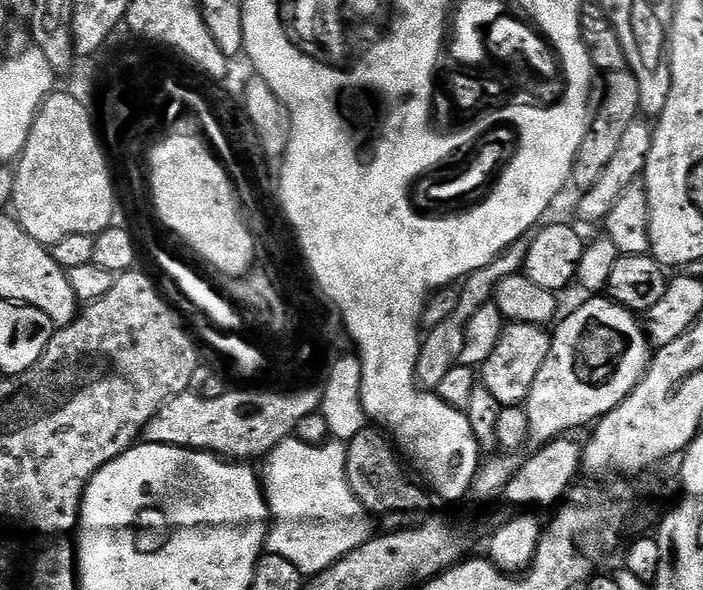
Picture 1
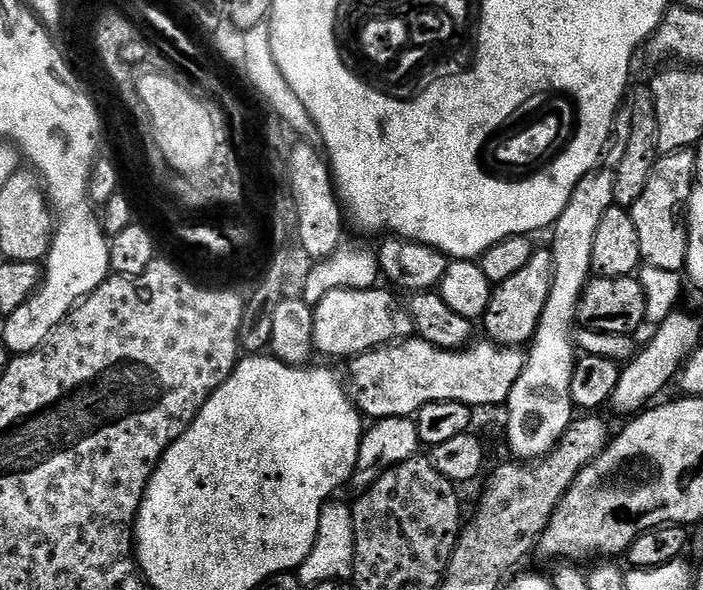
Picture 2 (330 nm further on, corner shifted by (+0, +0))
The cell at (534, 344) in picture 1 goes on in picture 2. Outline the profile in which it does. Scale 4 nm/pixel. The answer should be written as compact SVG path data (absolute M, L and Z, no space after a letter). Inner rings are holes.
M537 247L532 257L518 274L506 278L506 282L495 285L490 298L490 306L482 317L482 328L488 331L487 339L493 344L506 348L520 348L531 345L538 330L538 322L542 318L542 310L546 310L546 302L550 298L550 286L554 278L554 258L547 247Z

